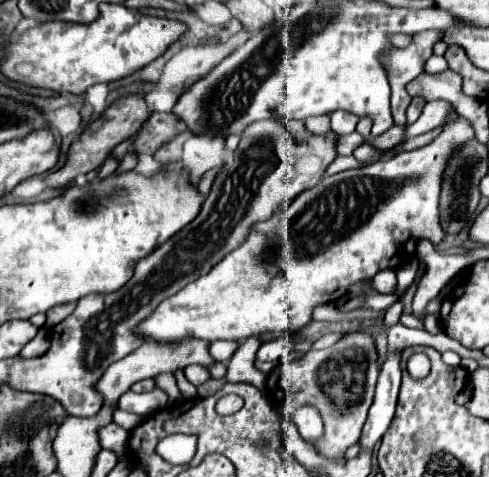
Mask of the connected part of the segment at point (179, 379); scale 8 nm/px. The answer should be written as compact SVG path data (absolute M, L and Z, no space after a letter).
M179 370L179 372L175 372L175 378L177 386L179 390L182 391L182 396L185 399L193 399L197 397L197 389L186 379L184 371Z

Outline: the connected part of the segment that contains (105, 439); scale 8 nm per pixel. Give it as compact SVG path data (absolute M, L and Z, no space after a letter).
M109 424L109 426L101 428L101 430L99 430L99 438L101 438L101 446L103 446L103 448L109 448L109 450L115 450L121 460L127 456L129 446L125 446L125 444L127 444L129 432L123 430L121 426Z

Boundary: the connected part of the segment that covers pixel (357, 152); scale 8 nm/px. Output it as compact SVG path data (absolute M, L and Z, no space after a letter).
M361 144L361 146L357 146L355 150L353 150L353 156L359 160L359 162L367 162L367 160L371 160L371 162L375 162L375 160L379 160L379 156L381 156L383 152L377 152L377 150L371 150L367 144Z

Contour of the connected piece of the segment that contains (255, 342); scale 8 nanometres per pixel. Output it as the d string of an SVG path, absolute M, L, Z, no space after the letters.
M253 336L253 338L247 338L237 348L237 352L233 354L233 358L227 364L227 382L249 382L249 384L257 386L261 392L265 390L267 376L253 366L255 354L257 354L261 342L263 340L259 336Z

